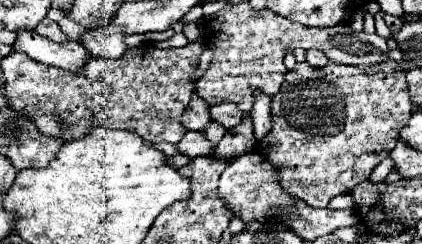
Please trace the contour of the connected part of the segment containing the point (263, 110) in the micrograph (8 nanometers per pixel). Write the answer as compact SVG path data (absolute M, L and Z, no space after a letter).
M256 92L256 96L252 98L254 98L254 104L248 116L252 120L256 140L262 140L270 130L270 96L264 96L264 92Z

